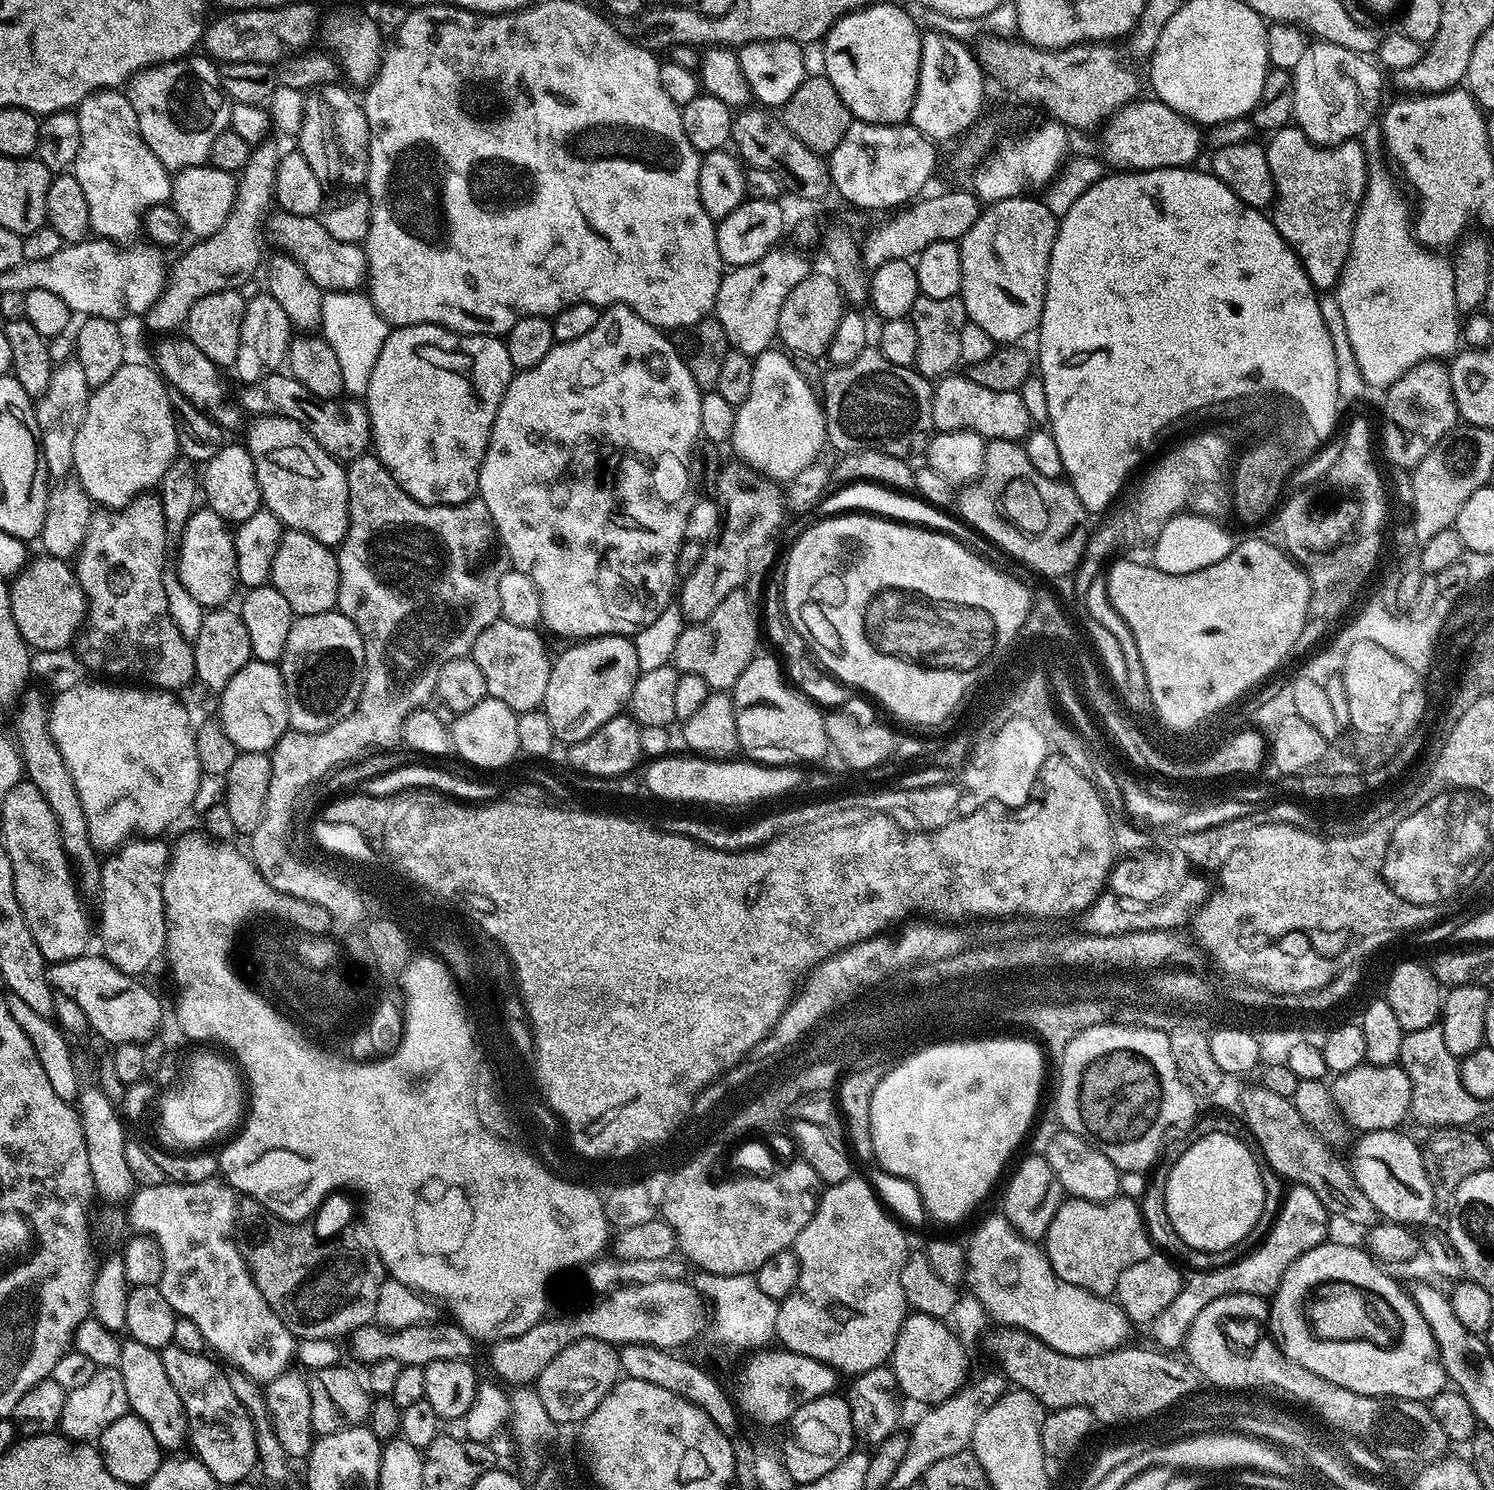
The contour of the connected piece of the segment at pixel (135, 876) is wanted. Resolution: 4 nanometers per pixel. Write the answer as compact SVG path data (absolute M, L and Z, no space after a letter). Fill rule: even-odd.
M133 838L121 844L115 854L109 855L102 864L102 882L100 883L100 940L104 943L102 955L115 968L127 976L139 977L156 959L165 955L166 918L164 917L164 871L168 869L169 845L160 838Z

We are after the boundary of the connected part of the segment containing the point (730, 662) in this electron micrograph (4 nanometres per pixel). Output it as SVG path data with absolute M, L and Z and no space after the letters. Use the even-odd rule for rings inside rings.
M738 587L701 624L688 624L674 646L671 663L682 674L698 674L712 690L730 690L742 678L742 670L750 666L762 640L762 620L750 597Z

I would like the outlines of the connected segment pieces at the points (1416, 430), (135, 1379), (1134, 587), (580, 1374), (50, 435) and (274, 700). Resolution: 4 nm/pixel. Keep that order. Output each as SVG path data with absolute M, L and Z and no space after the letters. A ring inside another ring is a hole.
M1440 358L1423 360L1406 370L1389 389L1392 395L1388 402L1388 417L1392 422L1388 424L1388 453L1400 464L1412 464L1428 451L1428 445L1444 429L1451 430L1452 417L1457 415L1449 365Z
M131 1338L125 1339L121 1346L121 1360L118 1365L122 1378L126 1382L128 1407L146 1426L165 1453L172 1454L175 1448L185 1447L188 1440L188 1419L178 1398L178 1390L170 1383L170 1377L162 1366L162 1358L157 1349L143 1345Z
M1244 540L1241 544L1239 541L1233 547L1232 552L1226 554L1216 565L1206 566L1205 569L1188 574L1163 573L1162 570L1153 567L1151 563L1139 564L1136 560L1122 560L1123 558L1117 559L1115 561L1117 564L1113 563L1107 569L1110 602L1133 632L1138 653L1144 656L1144 665L1151 683L1150 691L1155 697L1156 704L1159 705L1160 713L1163 713L1164 720L1168 720L1168 724L1176 724L1176 728L1188 728L1188 724L1192 724L1192 720L1200 720L1200 716L1204 716L1204 712L1212 712L1212 708L1220 708L1220 704L1224 704L1224 700L1231 700L1232 696L1235 696L1235 691L1252 683L1252 680L1256 680L1257 674L1268 676L1270 668L1275 666L1276 660L1285 659L1288 643L1296 640L1298 624L1304 617L1306 590L1304 589L1305 575L1300 564L1283 547L1280 548L1275 548L1274 545L1267 544L1264 540ZM1164 688L1188 688L1188 692L1164 692Z
M582 1338L555 1356L550 1366L546 1366L534 1381L534 1389L556 1426L576 1426L599 1406L621 1376L620 1354L613 1345L594 1338Z
M69 358L53 369L49 386L38 398L36 417L40 440L43 442L43 457L46 458L48 475L53 479L64 479L73 471L74 438L77 437L77 430L85 417L90 396L91 391L81 364L75 358Z
M252 659L219 693L220 724L230 734L230 742L240 752L269 752L289 731L288 707L284 693L284 679L276 664Z

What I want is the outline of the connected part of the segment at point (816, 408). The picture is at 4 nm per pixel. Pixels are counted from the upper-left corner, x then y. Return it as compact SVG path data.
M776 351L763 352L752 361L754 378L750 394L737 407L730 448L761 476L787 482L821 459L820 451L826 448L828 431L817 393L806 386L805 379L795 369L793 357L787 351Z

